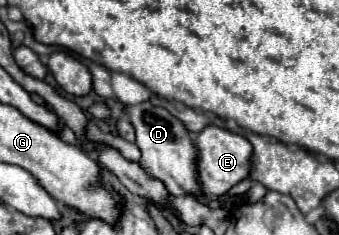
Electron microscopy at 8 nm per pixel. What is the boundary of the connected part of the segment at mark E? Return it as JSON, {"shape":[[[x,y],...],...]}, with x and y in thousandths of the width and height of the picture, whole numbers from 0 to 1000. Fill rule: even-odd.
{"shape":[[[614,532],[596,549],[596,566],[578,591],[584,626],[584,736],[596,813],[614,838],[649,838],[667,830],[690,787],[702,787],[714,762],[737,753],[743,728],[743,609],[696,566],[678,566],[667,549],[649,549],[637,532]]]}

